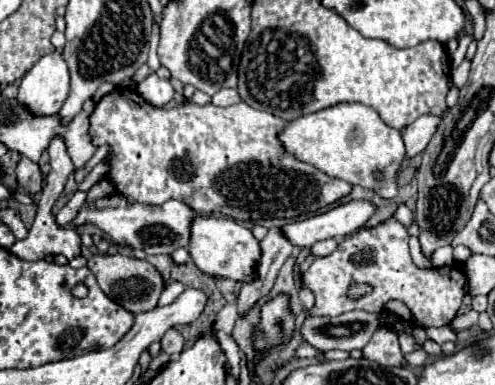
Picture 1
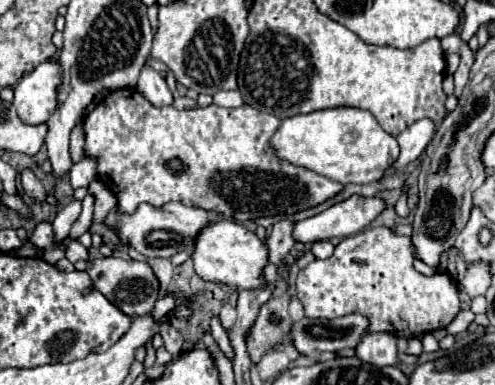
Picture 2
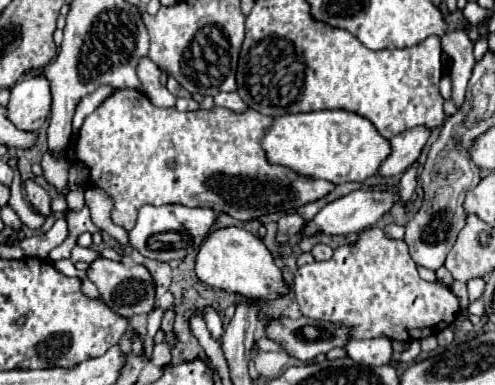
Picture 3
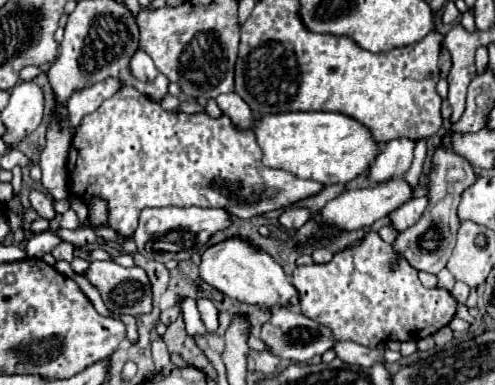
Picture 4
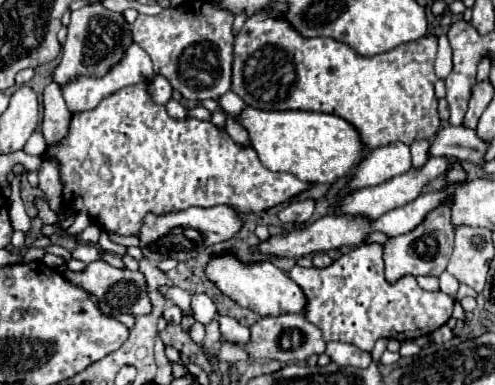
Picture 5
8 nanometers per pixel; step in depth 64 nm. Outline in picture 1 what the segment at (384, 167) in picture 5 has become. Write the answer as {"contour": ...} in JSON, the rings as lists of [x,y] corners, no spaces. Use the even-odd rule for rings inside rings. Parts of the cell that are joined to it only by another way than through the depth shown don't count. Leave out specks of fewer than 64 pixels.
{"contour":[[[420,116],[418,120],[414,120],[406,130],[404,130],[404,144],[406,144],[406,158],[412,158],[420,152],[424,152],[424,148],[428,146],[430,138],[434,136],[438,124],[440,124],[440,116]]]}

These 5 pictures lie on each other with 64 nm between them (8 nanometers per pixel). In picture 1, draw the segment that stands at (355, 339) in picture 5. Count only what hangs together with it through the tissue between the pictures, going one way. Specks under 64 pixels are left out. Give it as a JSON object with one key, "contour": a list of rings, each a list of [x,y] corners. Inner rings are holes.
{"contour":[[[390,216],[388,220],[380,222],[378,226],[372,228],[360,228],[356,234],[346,236],[338,248],[324,258],[316,258],[312,262],[312,266],[308,268],[308,272],[302,274],[304,286],[310,288],[316,296],[316,306],[310,310],[312,316],[340,316],[344,312],[350,310],[366,310],[366,312],[382,312],[382,304],[386,300],[402,300],[408,304],[408,308],[414,314],[414,322],[416,326],[446,326],[454,320],[462,298],[468,294],[468,280],[466,280],[466,272],[462,264],[454,264],[454,266],[442,266],[442,268],[418,268],[410,256],[408,250],[408,232],[404,230],[404,226]],[[352,282],[368,282],[372,284],[372,292],[360,300],[350,300],[348,298],[348,286]]]}

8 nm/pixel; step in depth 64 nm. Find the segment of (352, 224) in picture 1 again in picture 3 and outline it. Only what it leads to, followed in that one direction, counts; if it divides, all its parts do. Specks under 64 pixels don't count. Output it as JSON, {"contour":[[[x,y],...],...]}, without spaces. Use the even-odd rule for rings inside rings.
{"contour":[[[396,188],[390,190],[390,192],[378,192],[378,190],[376,192],[370,192],[370,190],[350,192],[348,196],[326,204],[312,220],[308,220],[304,224],[304,228],[300,230],[300,234],[304,234],[304,236],[314,236],[314,234],[348,236],[352,232],[362,232],[364,228],[374,226],[384,216],[384,212],[388,212],[392,208],[392,204],[396,202],[396,198],[398,198],[398,190]]]}

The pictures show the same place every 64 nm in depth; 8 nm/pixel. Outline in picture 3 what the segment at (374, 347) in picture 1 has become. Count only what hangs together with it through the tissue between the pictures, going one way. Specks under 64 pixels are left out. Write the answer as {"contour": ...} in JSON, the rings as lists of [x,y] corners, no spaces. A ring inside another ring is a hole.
{"contour":[[[380,336],[376,340],[350,340],[346,344],[346,350],[354,362],[366,366],[392,364],[392,340],[388,340],[386,336]]]}

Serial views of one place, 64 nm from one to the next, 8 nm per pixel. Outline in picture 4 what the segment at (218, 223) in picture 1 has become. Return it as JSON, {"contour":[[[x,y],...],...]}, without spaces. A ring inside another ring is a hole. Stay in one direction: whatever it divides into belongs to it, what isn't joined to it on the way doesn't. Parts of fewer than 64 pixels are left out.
{"contour":[[[232,236],[206,248],[200,262],[200,278],[230,298],[236,298],[246,304],[258,304],[262,308],[298,302],[298,292],[292,282],[288,282],[288,276],[284,274],[282,266],[274,262],[268,252],[264,252],[242,236]]]}

